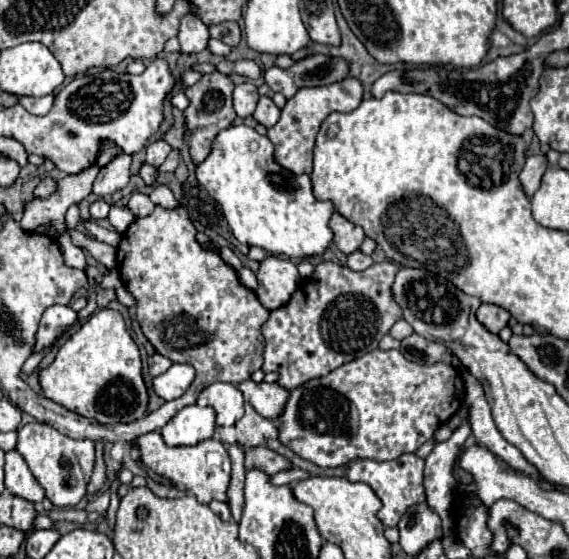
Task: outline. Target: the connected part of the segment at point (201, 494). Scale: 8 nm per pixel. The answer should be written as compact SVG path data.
M150 432L138 438L136 444L138 444L138 452L146 468L154 470L156 474L160 474L162 478L174 484L182 484L182 488L192 492L200 504L210 504L212 500L228 502L226 490L230 484L230 456L226 454L226 448L220 440L210 438L196 446L168 448L158 432Z

